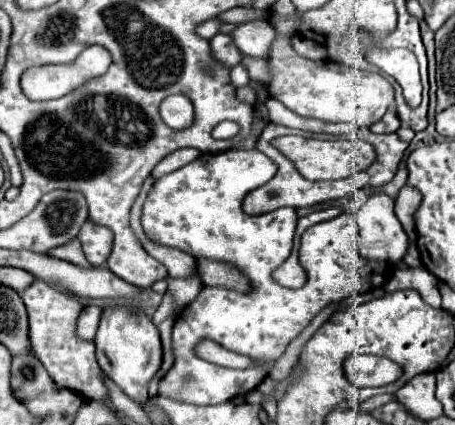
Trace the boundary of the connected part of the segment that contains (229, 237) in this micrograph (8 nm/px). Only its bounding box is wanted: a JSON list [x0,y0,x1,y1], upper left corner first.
[141,149,391,405]

